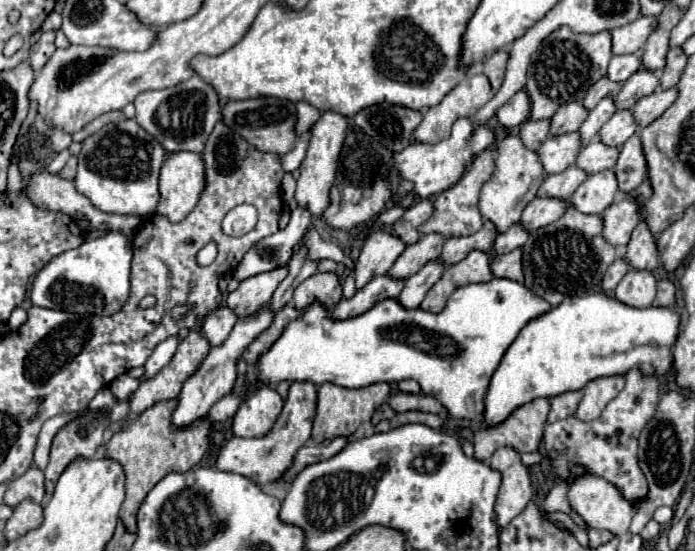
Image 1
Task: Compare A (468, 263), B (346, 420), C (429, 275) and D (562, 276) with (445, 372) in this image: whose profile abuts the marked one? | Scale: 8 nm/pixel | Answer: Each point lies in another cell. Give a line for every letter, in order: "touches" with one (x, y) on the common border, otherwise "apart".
A: touches (452, 293)
B: touches (355, 388)
C: touches (404, 306)
D: touches (537, 294)

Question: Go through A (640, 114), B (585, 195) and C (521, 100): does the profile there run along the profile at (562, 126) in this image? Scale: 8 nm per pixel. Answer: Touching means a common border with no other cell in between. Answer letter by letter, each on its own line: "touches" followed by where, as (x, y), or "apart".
A: apart
B: apart
C: apart

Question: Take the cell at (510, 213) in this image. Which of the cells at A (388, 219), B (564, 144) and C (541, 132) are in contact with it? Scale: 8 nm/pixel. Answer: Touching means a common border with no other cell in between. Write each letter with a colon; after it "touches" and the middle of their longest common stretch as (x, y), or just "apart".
A: apart
B: touches (541, 162)
C: touches (524, 143)

